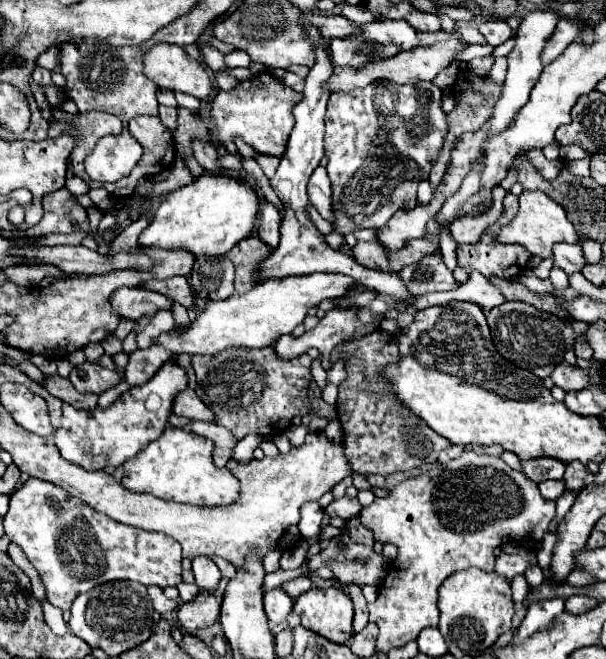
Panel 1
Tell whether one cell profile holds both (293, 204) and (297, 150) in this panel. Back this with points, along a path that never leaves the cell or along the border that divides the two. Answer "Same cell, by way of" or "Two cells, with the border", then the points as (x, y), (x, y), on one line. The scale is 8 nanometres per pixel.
Same cell, by way of (295, 177)

